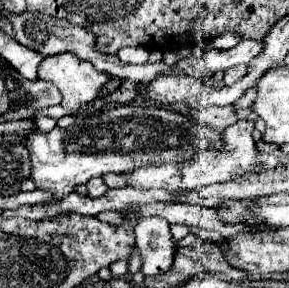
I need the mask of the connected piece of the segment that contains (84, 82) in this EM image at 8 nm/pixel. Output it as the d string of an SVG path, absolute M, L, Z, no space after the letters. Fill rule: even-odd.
M75 54L49 56L39 66L39 78L53 82L63 94L61 106L77 108L99 96L109 76L97 72L91 62L79 60Z

